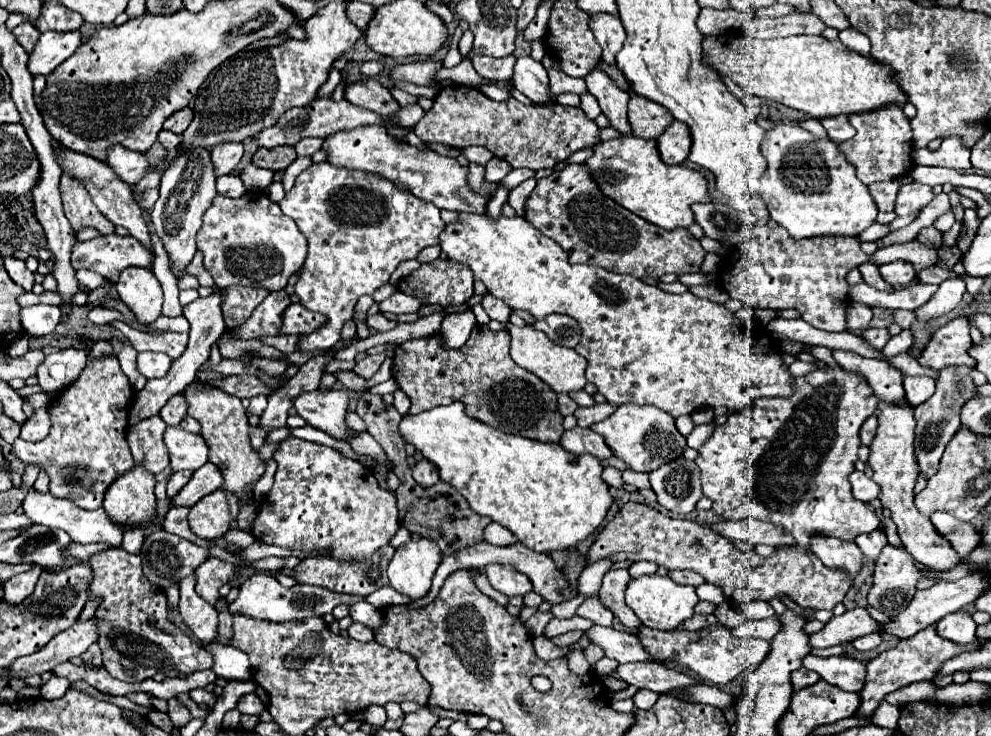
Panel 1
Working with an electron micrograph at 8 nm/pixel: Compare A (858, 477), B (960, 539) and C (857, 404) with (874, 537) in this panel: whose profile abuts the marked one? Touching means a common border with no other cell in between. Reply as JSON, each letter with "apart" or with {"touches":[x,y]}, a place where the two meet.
{"A":"apart","B":"apart","C":{"touches":[865,533]}}

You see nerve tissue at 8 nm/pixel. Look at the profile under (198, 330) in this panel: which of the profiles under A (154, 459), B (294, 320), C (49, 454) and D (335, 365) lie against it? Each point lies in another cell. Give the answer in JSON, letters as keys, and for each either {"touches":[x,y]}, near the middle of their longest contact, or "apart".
{"A":{"touches":[143,419]},"B":"apart","C":{"touches":[130,413]},"D":"apart"}

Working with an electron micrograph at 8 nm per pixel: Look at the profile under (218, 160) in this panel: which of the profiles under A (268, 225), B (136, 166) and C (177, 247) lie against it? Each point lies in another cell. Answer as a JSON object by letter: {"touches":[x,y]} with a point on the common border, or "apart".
{"A":"apart","B":"apart","C":{"touches":[212,164]}}

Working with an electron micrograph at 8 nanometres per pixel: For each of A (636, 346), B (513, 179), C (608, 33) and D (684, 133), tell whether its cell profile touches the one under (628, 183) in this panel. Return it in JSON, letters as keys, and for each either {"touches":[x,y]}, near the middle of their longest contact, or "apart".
{"A":"apart","B":"apart","C":"apart","D":{"touches":[662,158]}}

